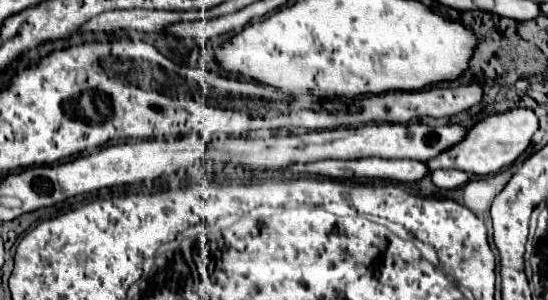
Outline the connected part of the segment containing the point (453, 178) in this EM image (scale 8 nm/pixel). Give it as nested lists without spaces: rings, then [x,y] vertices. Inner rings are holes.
[[[436,170],[436,172],[432,172],[432,180],[438,188],[454,190],[454,188],[464,186],[470,180],[470,174],[460,172],[460,170]]]

